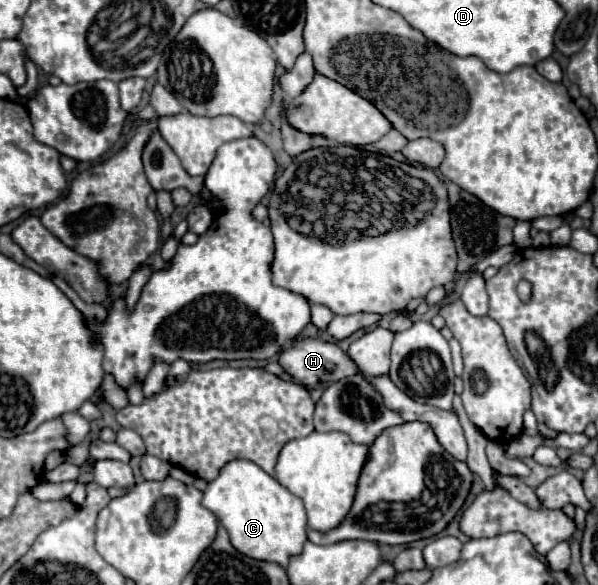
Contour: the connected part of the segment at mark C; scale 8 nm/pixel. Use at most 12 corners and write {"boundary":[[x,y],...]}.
{"boundary":[[253,461],[203,491],[231,545],[277,563],[303,551],[303,501]]}

